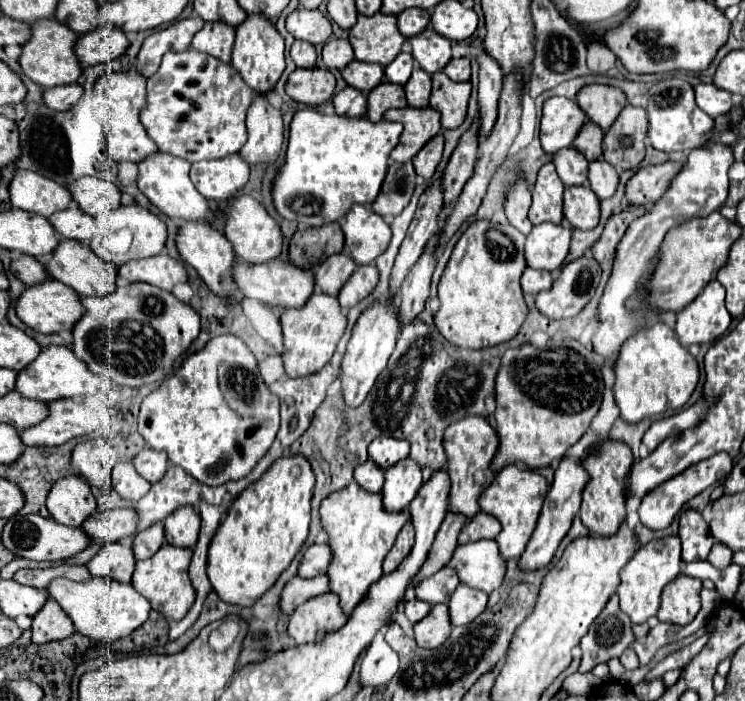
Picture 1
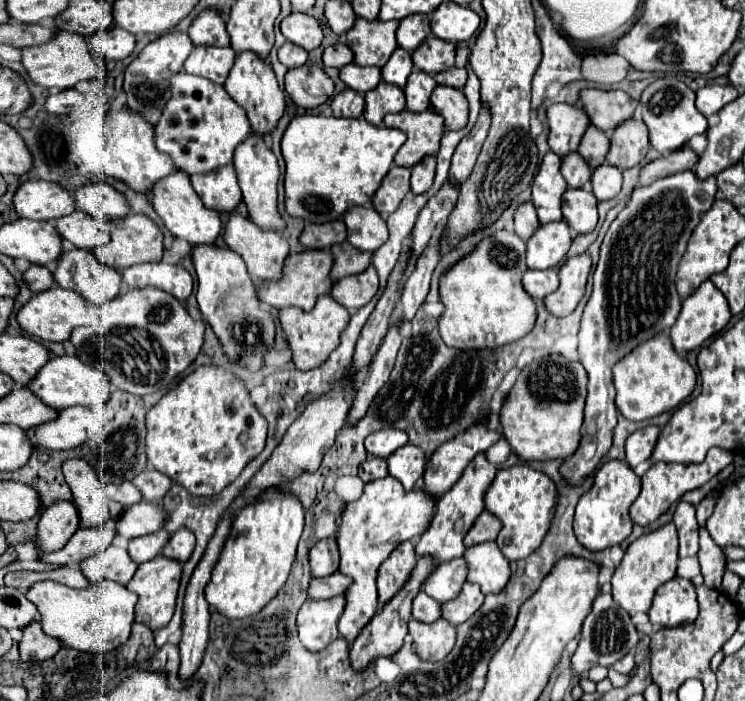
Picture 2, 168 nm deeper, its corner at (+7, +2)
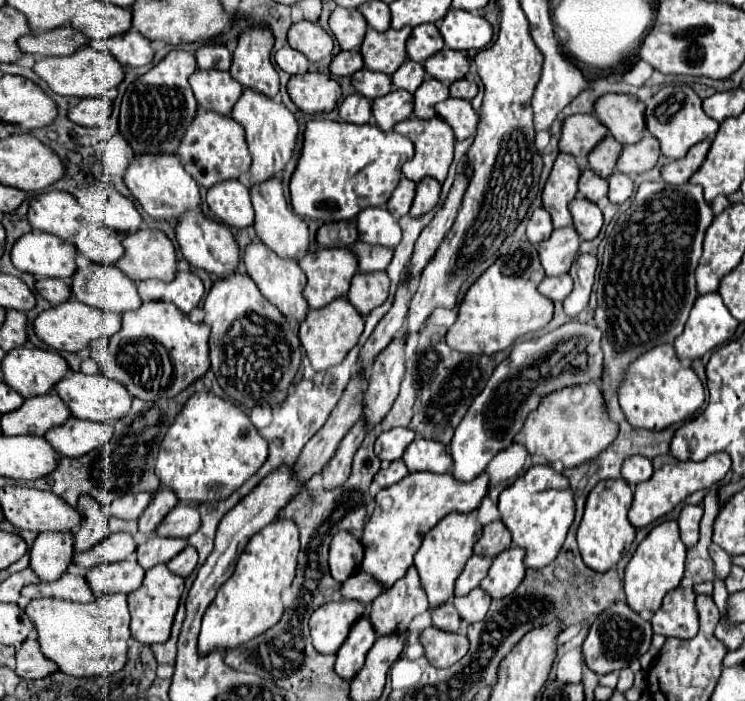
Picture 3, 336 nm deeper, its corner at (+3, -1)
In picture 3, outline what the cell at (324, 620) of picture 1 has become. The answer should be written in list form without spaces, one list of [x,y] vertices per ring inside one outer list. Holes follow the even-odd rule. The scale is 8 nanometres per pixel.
[[[330,601],[318,607],[310,617],[310,635],[314,647],[324,653],[332,655],[338,653],[342,643],[346,641],[352,625],[364,617],[366,605],[358,601]]]

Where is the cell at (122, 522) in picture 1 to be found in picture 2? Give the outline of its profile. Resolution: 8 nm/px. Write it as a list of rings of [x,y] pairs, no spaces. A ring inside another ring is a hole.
[[[138,502],[130,508],[124,510],[124,514],[116,522],[116,532],[120,538],[136,538],[136,536],[146,536],[162,528],[164,524],[164,510],[158,504],[150,502]]]

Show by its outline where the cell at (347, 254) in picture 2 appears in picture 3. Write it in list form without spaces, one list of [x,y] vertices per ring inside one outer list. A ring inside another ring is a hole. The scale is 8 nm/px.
[[[356,241],[352,245],[352,251],[356,253],[360,261],[360,271],[362,273],[372,273],[372,271],[384,271],[390,265],[390,259],[394,255],[394,249],[388,247],[378,247],[378,245],[368,245],[362,241]]]

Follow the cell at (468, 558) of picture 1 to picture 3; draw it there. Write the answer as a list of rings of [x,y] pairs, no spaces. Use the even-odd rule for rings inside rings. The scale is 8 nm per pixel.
[[[510,547],[494,557],[492,567],[480,587],[486,589],[492,599],[502,599],[516,591],[524,579],[524,573],[524,551],[520,547]]]

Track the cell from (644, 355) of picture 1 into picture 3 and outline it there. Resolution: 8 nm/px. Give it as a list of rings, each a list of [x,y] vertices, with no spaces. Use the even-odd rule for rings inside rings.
[[[658,345],[646,355],[640,355],[634,363],[630,363],[630,375],[626,383],[620,387],[620,407],[632,427],[648,429],[648,431],[662,431],[674,423],[688,421],[704,403],[704,387],[698,375],[692,369],[684,369],[672,345]]]

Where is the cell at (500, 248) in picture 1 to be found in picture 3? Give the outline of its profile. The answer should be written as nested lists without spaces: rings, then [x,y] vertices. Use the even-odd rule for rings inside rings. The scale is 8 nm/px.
[[[516,241],[510,251],[496,259],[478,281],[468,289],[460,303],[458,319],[446,333],[448,347],[460,353],[494,355],[508,349],[518,337],[546,327],[554,313],[554,303],[538,293],[544,271],[538,259],[538,249],[528,241]]]

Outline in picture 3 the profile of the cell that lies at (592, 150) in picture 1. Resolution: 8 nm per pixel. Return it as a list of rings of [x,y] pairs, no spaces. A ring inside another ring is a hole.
[[[608,135],[606,139],[602,139],[602,143],[598,143],[594,147],[594,151],[588,155],[588,165],[590,169],[600,175],[602,179],[608,179],[614,173],[616,161],[620,157],[622,151],[622,143],[618,143],[612,135]]]

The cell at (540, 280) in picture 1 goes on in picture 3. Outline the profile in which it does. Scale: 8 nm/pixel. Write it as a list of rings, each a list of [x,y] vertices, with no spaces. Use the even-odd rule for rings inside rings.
[[[570,275],[544,277],[544,281],[538,287],[538,291],[552,301],[564,301],[572,293],[572,289],[574,289],[574,283],[572,283]]]

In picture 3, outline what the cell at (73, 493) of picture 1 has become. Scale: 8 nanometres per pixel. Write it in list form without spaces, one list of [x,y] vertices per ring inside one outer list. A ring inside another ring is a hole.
[[[40,533],[30,549],[30,569],[40,581],[50,583],[64,575],[74,555],[72,533]]]

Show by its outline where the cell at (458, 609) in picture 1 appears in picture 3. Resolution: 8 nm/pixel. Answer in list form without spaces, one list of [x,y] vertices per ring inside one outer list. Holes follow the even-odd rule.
[[[476,587],[464,597],[454,597],[454,605],[466,623],[474,623],[474,621],[484,619],[484,615],[488,613],[490,595],[484,589]]]

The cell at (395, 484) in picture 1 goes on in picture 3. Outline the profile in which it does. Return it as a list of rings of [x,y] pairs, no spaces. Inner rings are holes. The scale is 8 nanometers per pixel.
[[[416,437],[404,451],[402,459],[408,465],[410,473],[416,473],[416,471],[446,473],[452,467],[448,445],[438,443],[436,439]]]

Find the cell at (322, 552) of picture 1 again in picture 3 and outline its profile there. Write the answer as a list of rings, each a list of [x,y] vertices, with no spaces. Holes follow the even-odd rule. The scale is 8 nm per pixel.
[[[338,531],[330,545],[330,573],[336,581],[346,581],[356,573],[364,555],[364,547],[358,537],[348,531]]]

